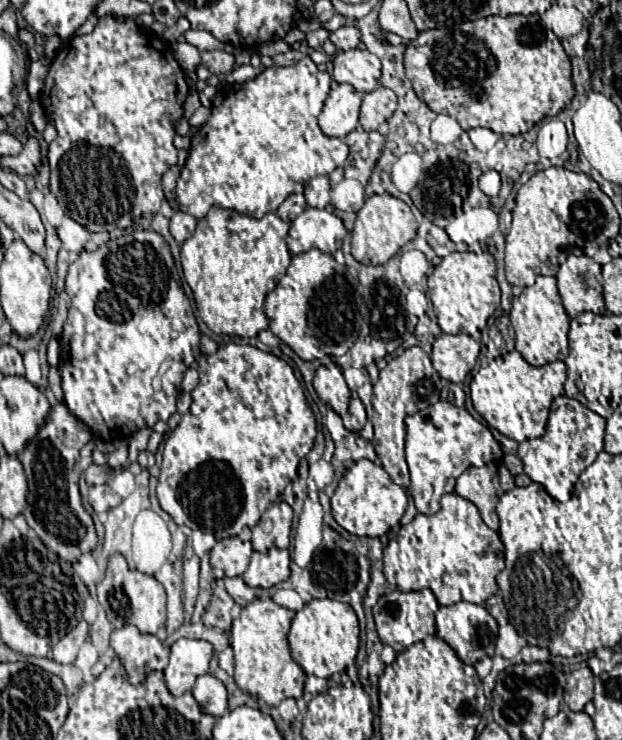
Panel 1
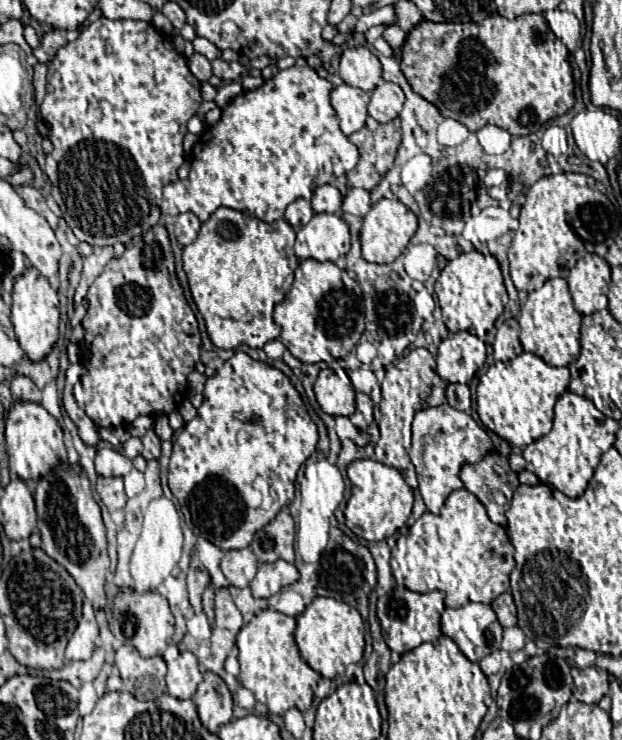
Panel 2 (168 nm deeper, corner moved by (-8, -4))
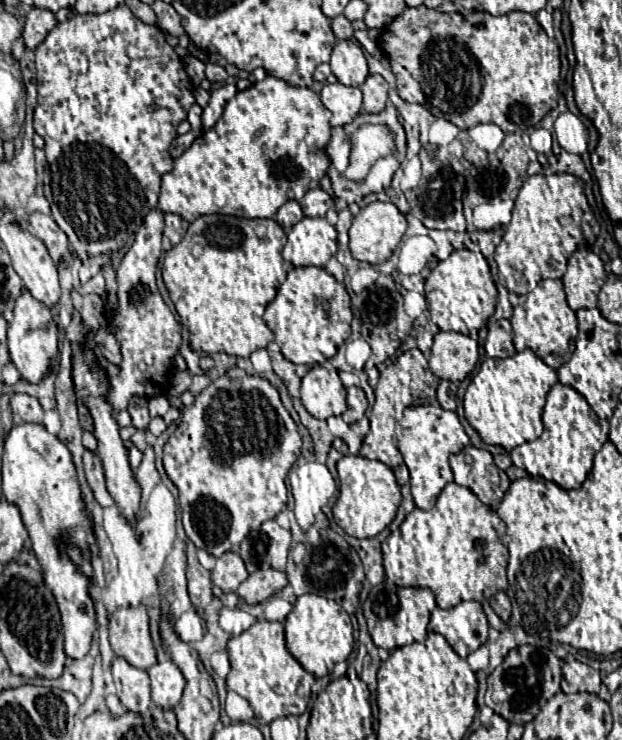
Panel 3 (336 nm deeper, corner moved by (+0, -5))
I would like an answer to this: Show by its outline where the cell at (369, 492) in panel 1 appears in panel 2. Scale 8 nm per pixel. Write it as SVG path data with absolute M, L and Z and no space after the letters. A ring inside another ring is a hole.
M367 458L353 460L347 466L347 476L351 480L351 498L345 508L347 528L369 542L393 536L407 522L413 506L413 490L405 484L399 470Z

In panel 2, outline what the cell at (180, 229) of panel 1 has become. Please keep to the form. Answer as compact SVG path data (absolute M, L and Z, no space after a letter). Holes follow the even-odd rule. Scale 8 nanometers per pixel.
M191 212L179 214L177 222L175 222L175 238L179 240L181 246L187 246L197 238L199 228L201 228L201 222L199 222L199 218L195 218L195 214L191 214Z

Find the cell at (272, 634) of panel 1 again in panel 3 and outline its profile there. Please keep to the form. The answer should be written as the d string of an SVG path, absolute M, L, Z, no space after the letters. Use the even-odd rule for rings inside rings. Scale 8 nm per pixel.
M259 619L251 629L229 639L227 653L231 661L227 689L245 697L257 717L263 717L267 723L271 723L277 717L301 715L307 709L315 677L307 673L287 651L283 623Z

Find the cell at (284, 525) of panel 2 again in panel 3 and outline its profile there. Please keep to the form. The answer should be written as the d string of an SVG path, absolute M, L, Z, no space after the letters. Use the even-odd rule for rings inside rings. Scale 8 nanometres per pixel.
M269 519L261 525L261 533L265 533L269 537L269 545L267 545L267 559L269 565L273 569L285 571L285 563L287 563L287 553L289 553L289 543L291 543L291 533L289 529L279 527L279 523L275 519Z

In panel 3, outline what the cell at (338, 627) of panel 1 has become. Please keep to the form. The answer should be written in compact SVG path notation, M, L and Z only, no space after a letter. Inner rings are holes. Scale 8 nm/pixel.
M301 595L293 611L285 619L285 641L289 653L315 677L325 677L329 673L327 663L345 661L353 651L353 627L347 611L331 599L321 595Z

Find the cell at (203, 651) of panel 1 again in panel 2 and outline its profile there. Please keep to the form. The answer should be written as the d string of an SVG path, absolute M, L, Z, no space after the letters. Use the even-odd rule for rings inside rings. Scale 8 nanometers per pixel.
M181 652L177 660L167 664L167 692L173 698L187 700L195 694L199 682L203 680L197 658L191 652Z

